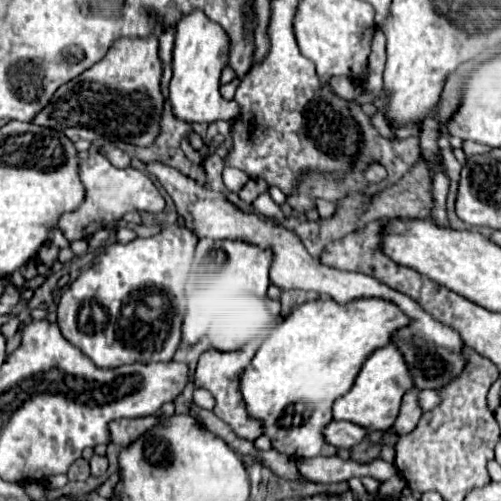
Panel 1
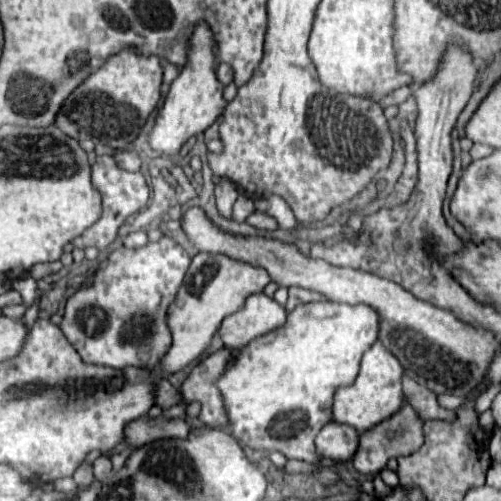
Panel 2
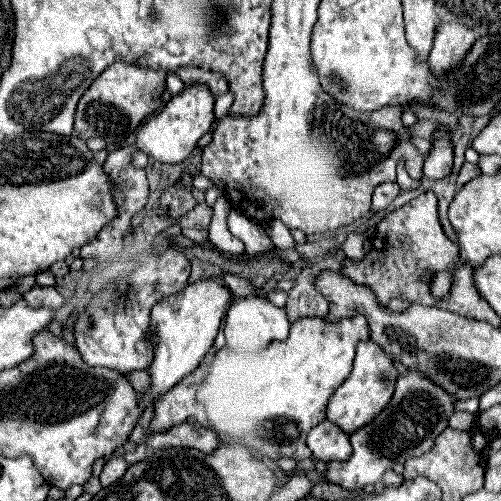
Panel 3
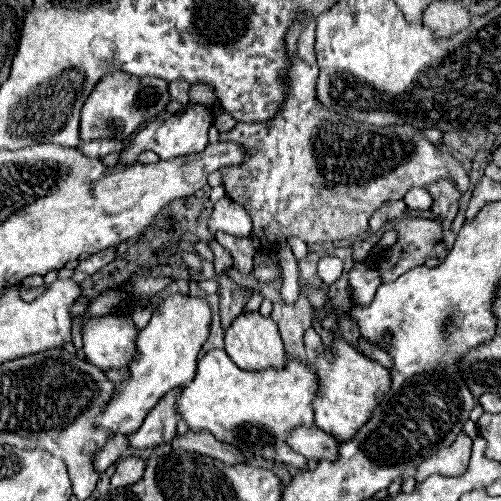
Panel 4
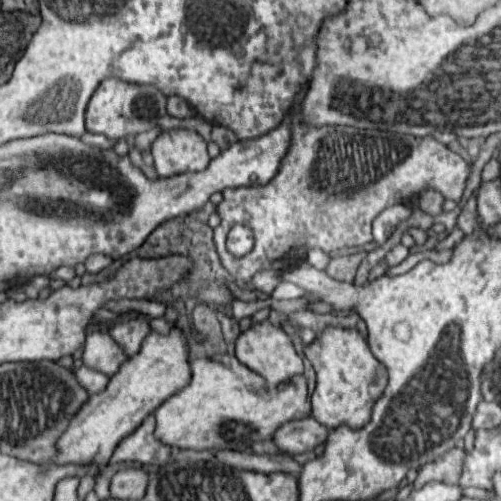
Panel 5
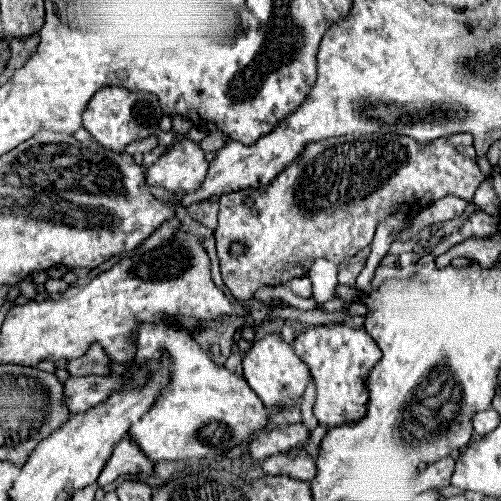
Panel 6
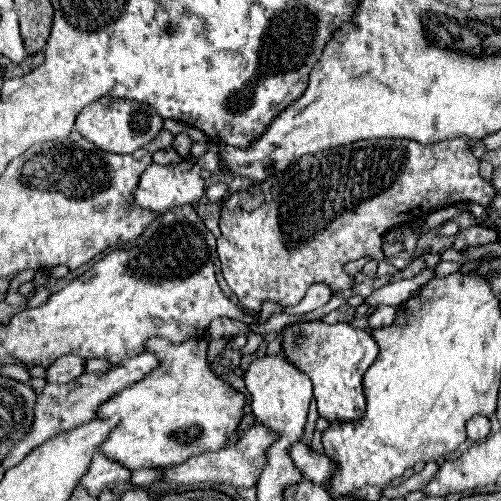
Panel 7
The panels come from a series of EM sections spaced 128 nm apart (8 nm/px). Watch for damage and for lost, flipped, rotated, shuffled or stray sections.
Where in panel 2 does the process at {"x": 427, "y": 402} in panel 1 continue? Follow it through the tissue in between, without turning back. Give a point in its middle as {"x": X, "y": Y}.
{"x": 449, "y": 402}

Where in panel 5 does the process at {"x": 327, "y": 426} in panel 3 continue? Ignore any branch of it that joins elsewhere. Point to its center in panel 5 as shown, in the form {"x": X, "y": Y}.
{"x": 300, "y": 436}

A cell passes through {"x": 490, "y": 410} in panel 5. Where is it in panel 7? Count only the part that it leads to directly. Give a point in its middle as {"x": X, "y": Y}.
{"x": 478, "y": 429}

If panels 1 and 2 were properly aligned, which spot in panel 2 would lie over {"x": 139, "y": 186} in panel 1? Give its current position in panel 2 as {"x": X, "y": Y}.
{"x": 133, "y": 188}

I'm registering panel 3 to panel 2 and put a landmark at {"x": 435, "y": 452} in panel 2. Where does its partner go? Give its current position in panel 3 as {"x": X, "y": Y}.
{"x": 435, "y": 452}

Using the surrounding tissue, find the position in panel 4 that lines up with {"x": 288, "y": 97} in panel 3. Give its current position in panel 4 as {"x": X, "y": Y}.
{"x": 289, "y": 97}

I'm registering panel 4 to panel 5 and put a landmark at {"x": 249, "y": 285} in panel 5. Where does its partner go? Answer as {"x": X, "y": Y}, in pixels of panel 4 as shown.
{"x": 244, "y": 284}

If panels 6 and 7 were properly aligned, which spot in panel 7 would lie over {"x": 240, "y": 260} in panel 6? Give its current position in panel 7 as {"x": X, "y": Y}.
{"x": 237, "y": 262}

